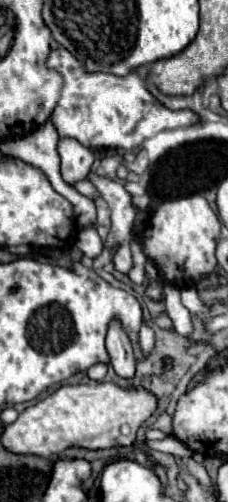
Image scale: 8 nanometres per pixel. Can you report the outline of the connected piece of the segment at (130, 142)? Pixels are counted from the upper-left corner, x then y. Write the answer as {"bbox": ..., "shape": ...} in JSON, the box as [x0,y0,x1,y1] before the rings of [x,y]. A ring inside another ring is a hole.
{"bbox":[46,48,198,150],"shape":[[[64,48],[52,50],[48,54],[46,66],[50,70],[60,72],[64,78],[64,88],[56,104],[56,110],[50,116],[50,122],[54,124],[60,138],[76,138],[82,146],[88,146],[90,150],[134,150],[146,138],[152,138],[162,130],[176,130],[198,124],[198,116],[194,112],[172,112],[166,106],[162,106],[144,88],[144,82],[136,72],[130,72],[126,76],[114,76],[106,72],[90,74],[86,72],[84,64]]]}

